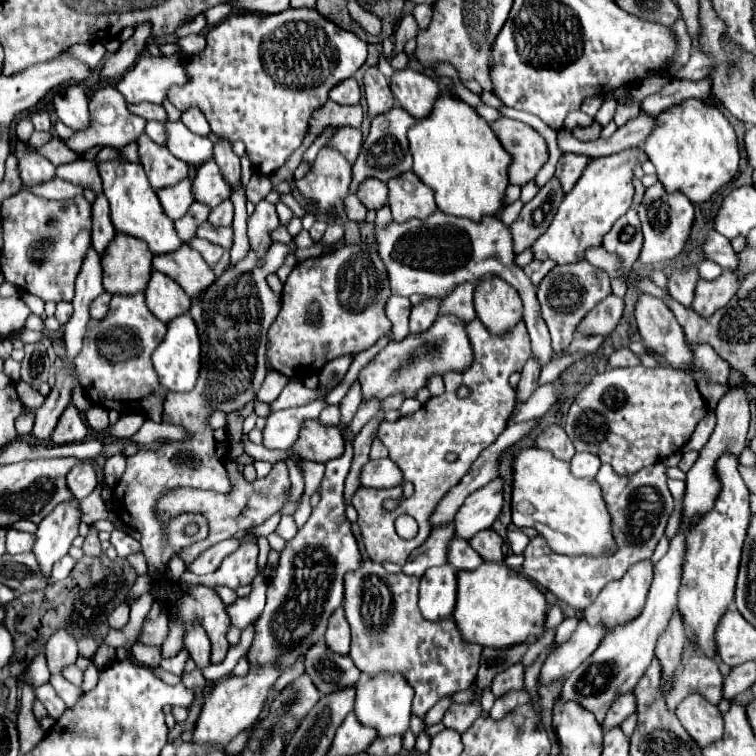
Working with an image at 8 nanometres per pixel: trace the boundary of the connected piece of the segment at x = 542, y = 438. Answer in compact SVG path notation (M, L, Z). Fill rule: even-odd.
M549 426L543 432L539 432L537 446L543 448L543 450L549 450L555 458L561 458L561 460L567 460L567 462L575 454L575 448L573 448L571 440L567 438L567 434L561 426Z

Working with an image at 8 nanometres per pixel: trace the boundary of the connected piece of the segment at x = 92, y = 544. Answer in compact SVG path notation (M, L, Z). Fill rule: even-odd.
M91 526L91 532L89 536L85 538L85 544L83 544L83 554L85 556L103 556L103 550L99 546L99 538L97 538L97 530Z

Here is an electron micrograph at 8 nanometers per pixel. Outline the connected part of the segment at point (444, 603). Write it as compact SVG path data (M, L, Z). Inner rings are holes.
M439 566L427 570L419 586L419 608L427 620L443 620L453 614L457 598L457 570Z

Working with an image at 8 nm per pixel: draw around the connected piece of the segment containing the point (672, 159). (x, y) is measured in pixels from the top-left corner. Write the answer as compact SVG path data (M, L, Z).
M685 100L659 114L659 126L645 140L643 150L653 162L659 182L671 192L685 194L693 204L705 204L719 188L729 184L739 168L739 144L731 122L715 106Z

